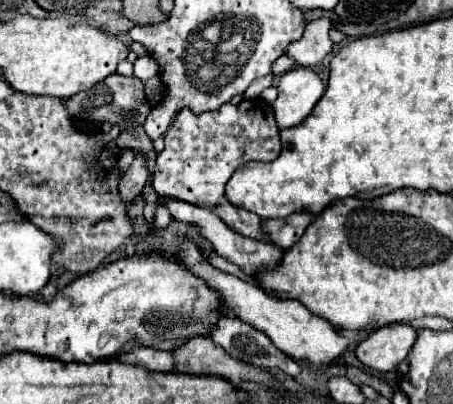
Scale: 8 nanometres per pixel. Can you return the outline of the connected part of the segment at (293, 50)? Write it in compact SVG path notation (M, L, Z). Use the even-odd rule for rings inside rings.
M319 18L313 20L305 26L305 32L299 40L291 42L287 46L287 56L295 60L299 66L315 66L319 64L333 48L333 42L329 38L329 28L331 20L329 18Z

